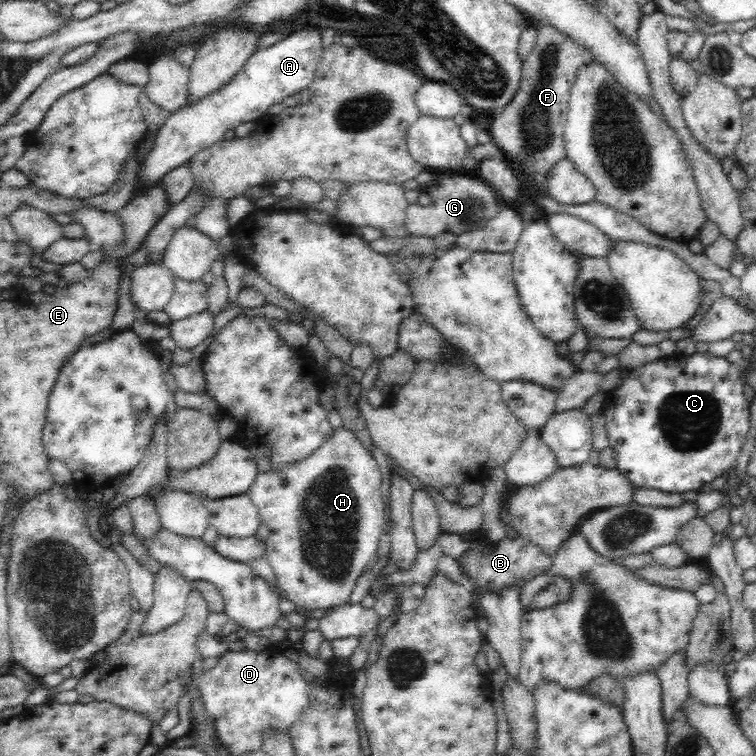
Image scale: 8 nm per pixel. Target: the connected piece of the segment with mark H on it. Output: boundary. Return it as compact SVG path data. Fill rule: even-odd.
M344 427L336 428L328 442L298 463L258 473L247 492L257 506L261 522L270 529L265 546L266 561L271 564L275 576L272 585L278 591L282 590L297 607L324 610L350 600L356 580L376 554L380 534L384 532L381 484L382 475L370 450L366 450L357 436Z

